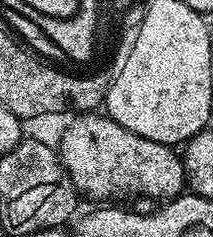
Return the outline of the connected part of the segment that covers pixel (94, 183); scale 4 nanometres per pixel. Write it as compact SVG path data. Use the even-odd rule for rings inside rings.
M84 113L73 119L60 139L58 154L81 196L100 199L96 201L124 201L127 195L167 201L185 194L184 161L169 144L138 137L104 113Z

